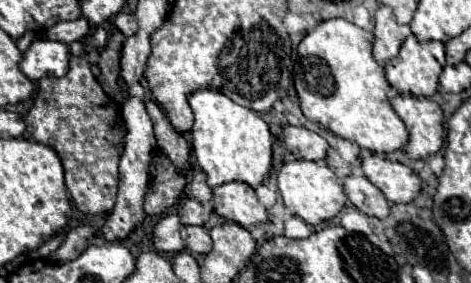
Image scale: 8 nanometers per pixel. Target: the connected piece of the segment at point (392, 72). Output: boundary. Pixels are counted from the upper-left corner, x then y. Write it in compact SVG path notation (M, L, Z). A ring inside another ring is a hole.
M410 35L406 39L406 43L402 45L400 53L394 59L384 63L384 71L386 71L388 83L394 89L398 89L400 93L410 93L410 95L416 95L416 97L432 97L438 91L438 75L442 71L442 66L446 65L445 46L439 41L429 41L426 43L427 45L429 44L428 47L430 47L431 53L422 43L418 42L414 35Z

